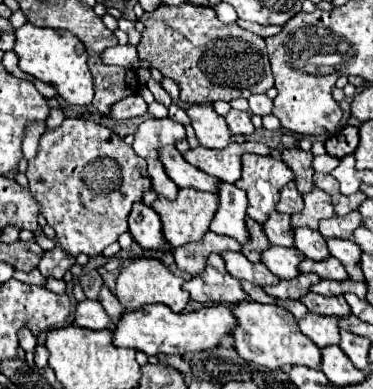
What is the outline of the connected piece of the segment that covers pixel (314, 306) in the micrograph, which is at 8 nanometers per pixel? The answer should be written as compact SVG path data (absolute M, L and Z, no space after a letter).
M308 292L300 302L302 302L310 312L320 314L320 316L338 316L338 318L342 318L342 316L350 316L350 314L352 314L348 302L344 300L344 296L326 298L326 296Z

